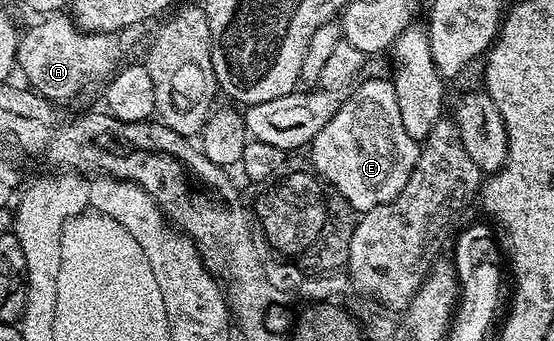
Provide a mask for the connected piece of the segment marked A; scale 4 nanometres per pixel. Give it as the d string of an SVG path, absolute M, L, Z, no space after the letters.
M48 16L37 22L40 22L37 26L21 33L16 61L19 73L24 73L23 81L49 102L64 104L95 74L107 75L113 69L112 61L120 54L120 46L113 35L89 34L68 16Z

